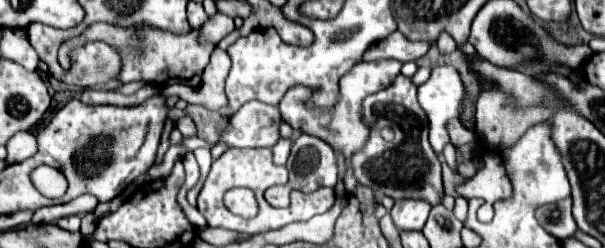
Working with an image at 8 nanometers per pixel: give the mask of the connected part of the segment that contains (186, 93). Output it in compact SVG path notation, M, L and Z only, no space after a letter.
M215 48L211 54L211 62L203 72L203 80L199 88L185 88L185 84L169 84L163 88L163 94L177 94L181 100L189 104L201 104L209 110L219 110L225 106L223 84L229 72L229 54L221 48Z

